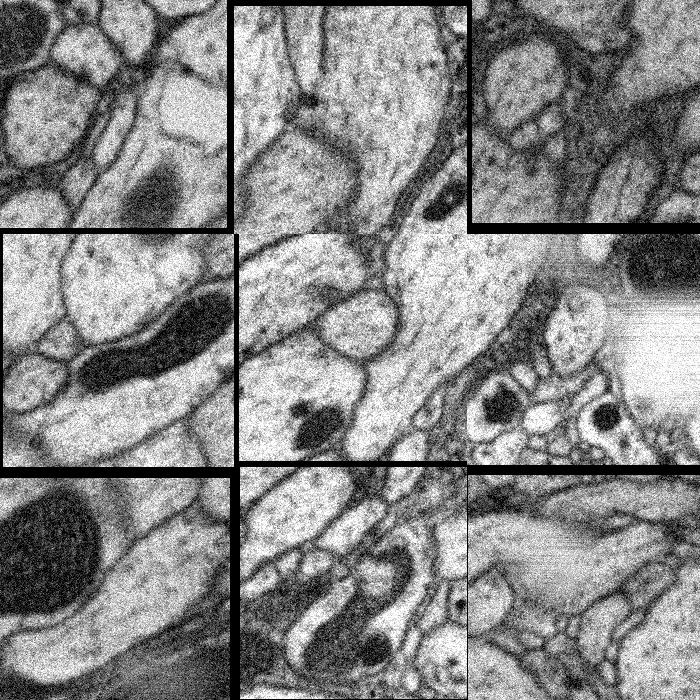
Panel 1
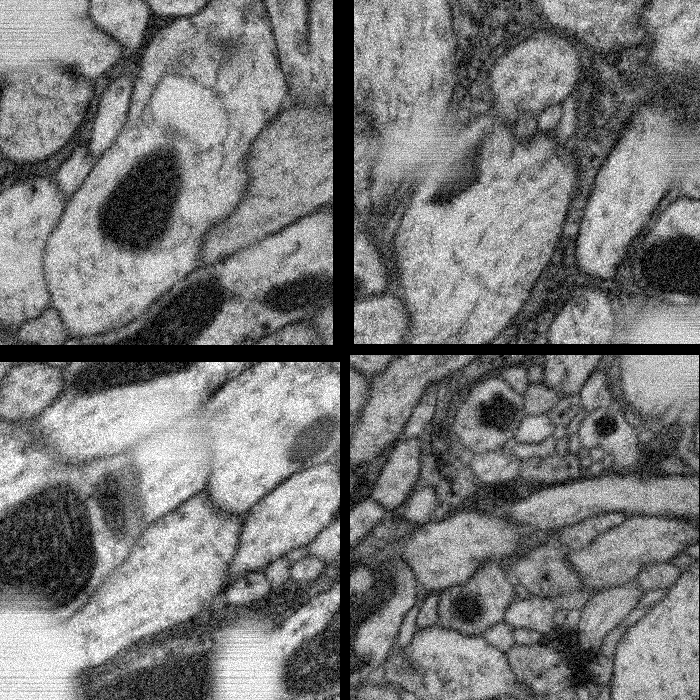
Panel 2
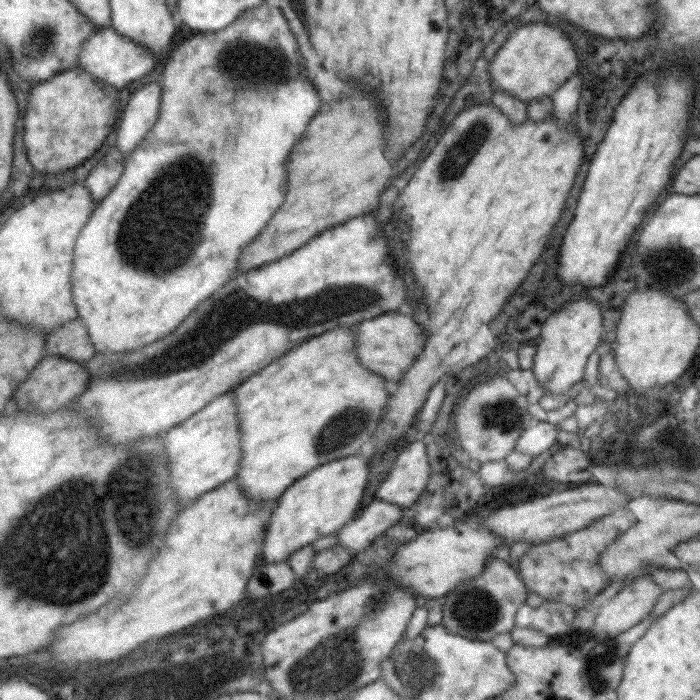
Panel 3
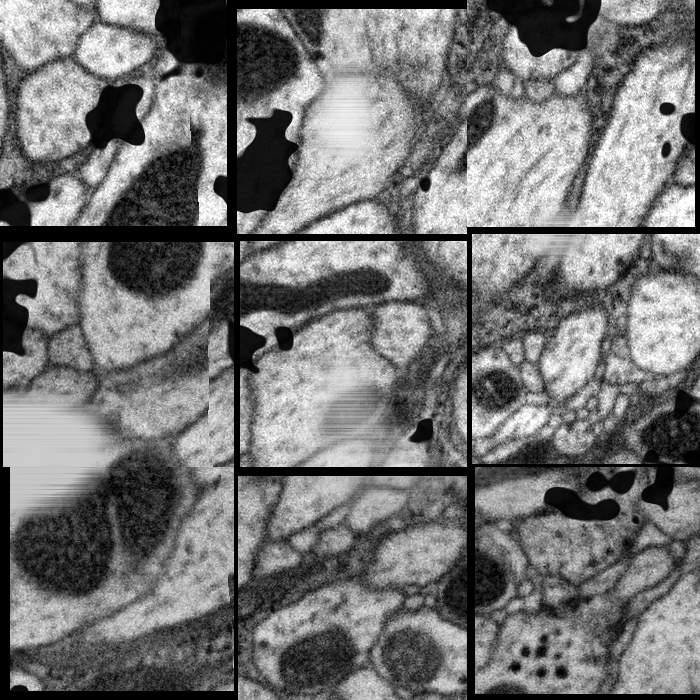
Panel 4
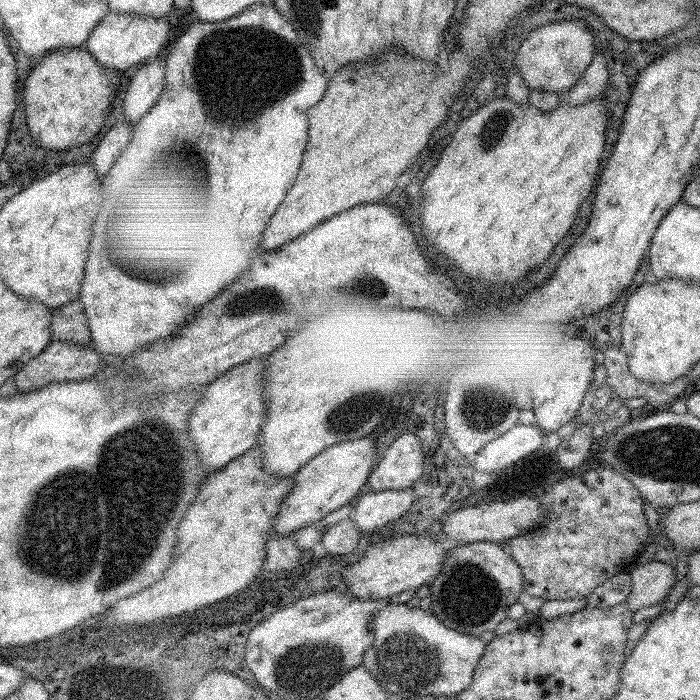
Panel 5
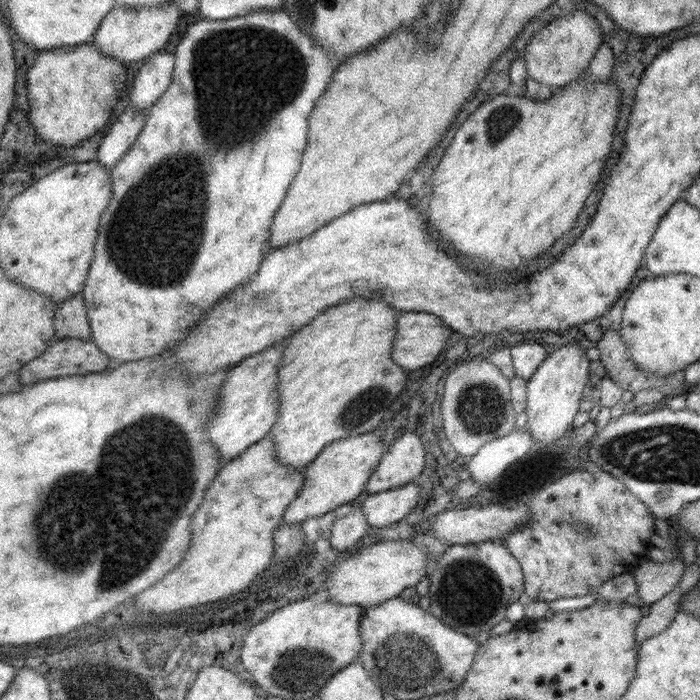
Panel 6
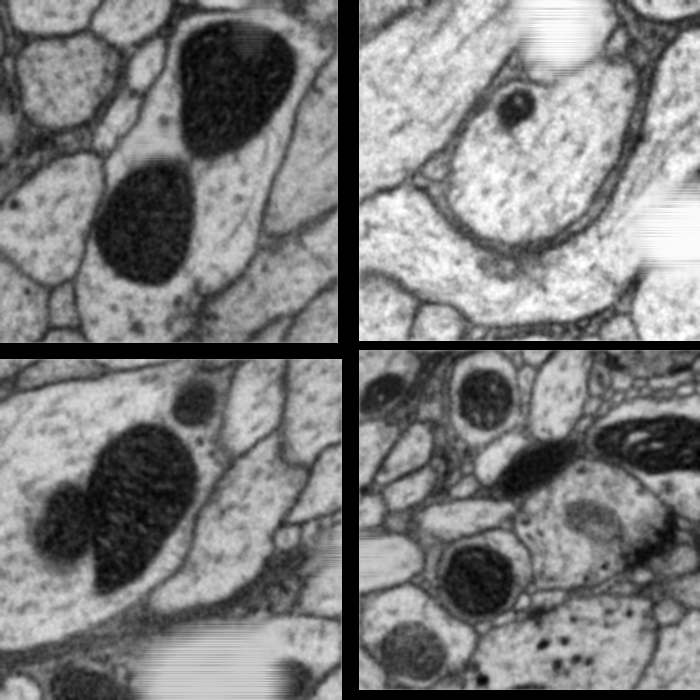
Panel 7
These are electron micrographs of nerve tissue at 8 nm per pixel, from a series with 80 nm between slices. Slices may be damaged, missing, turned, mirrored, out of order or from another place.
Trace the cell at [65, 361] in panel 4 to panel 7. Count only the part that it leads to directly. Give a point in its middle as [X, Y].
[64, 314]

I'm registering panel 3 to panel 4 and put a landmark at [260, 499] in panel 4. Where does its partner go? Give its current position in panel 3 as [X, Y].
[263, 512]

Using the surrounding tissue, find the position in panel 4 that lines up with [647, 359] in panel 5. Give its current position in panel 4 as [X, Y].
[651, 342]

